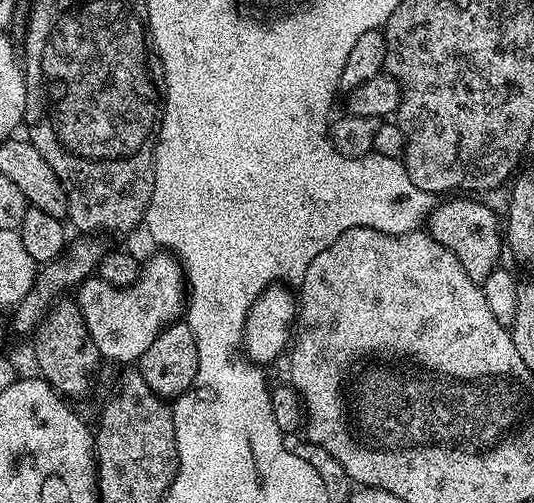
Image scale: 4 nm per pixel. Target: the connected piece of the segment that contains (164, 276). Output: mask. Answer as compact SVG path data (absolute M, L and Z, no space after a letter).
M156 252L149 262L143 263L133 286L111 286L99 276L93 276L84 281L83 288L75 291L74 302L84 318L84 327L88 329L88 337L97 355L101 359L113 358L116 362L132 364L165 326L181 317L186 302L184 272L171 253Z

